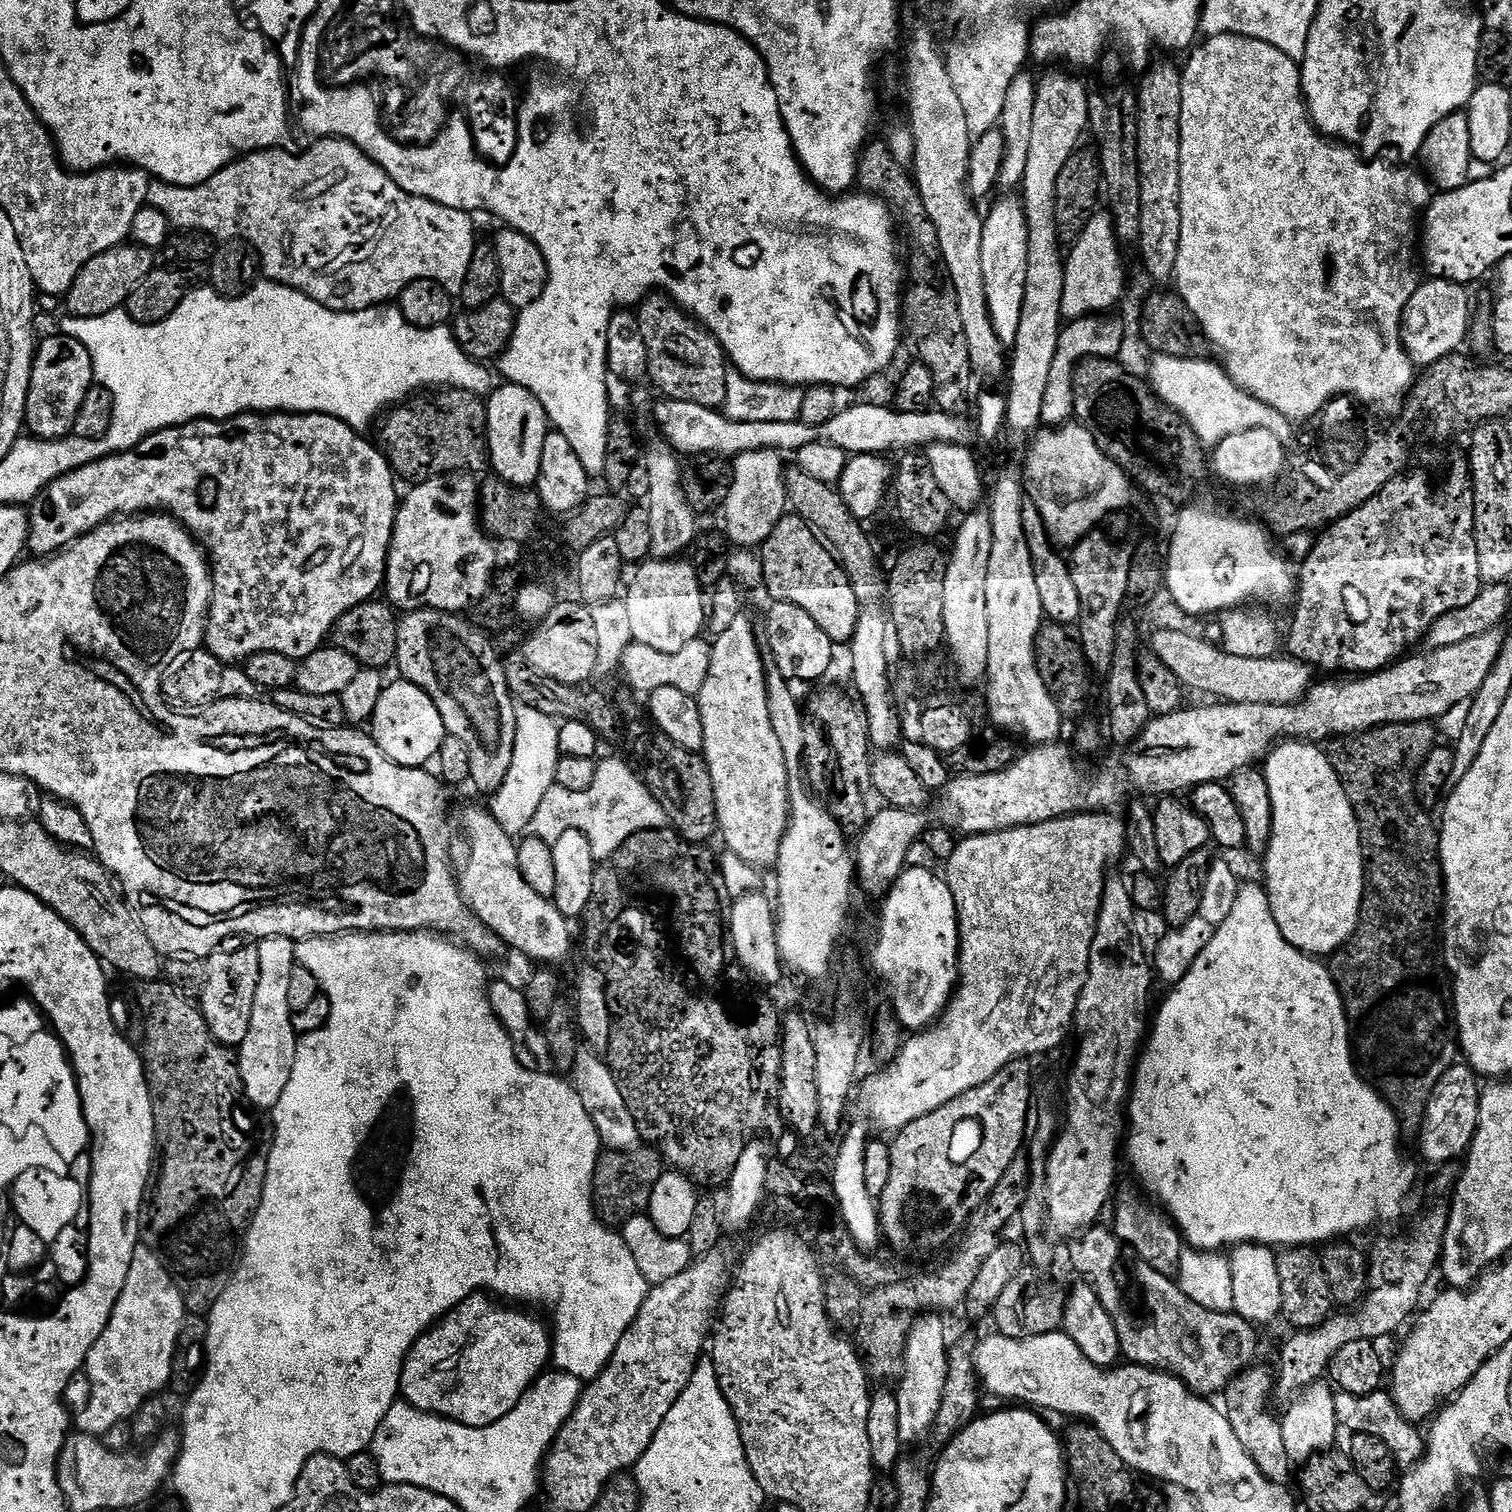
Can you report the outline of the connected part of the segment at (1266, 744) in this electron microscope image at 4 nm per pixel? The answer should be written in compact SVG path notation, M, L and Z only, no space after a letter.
M1500 630L1478 634L1478 638L1466 638L1466 642L1458 642L1458 646L1424 650L1421 656L1405 655L1384 671L1349 679L1352 680L1349 684L1317 683L1309 689L1307 696L1300 703L1290 706L1227 702L1208 702L1205 708L1184 706L1179 712L1152 719L1145 726L1144 733L1132 741L1127 749L1128 757L1124 760L1128 780L1138 791L1145 792L1148 796L1168 798L1173 794L1187 793L1206 782L1227 781L1235 772L1259 765L1281 742L1331 742L1341 736L1355 736L1358 732L1381 728L1383 724L1436 722L1439 716L1454 711L1459 704L1467 705L1472 697L1478 694L1478 690L1482 690L1482 682L1486 682L1486 676L1490 674L1494 662L1498 662L1500 645L1505 637L1505 633Z

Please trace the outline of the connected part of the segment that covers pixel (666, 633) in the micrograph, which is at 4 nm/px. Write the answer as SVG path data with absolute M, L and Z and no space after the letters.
M655 558L649 559L647 562L639 565L635 569L636 577L632 580L632 585L628 588L626 593L626 610L630 610L630 630L632 631L632 638L635 643L642 646L654 646L654 650L662 650L662 654L674 654L674 650L682 650L682 646L686 646L686 642L697 639L701 635L700 632L705 631L706 621L702 616L701 599L705 596L705 589L700 587L695 570L692 569L691 563L684 562L684 564L676 564L680 562L673 562L672 560L658 560Z

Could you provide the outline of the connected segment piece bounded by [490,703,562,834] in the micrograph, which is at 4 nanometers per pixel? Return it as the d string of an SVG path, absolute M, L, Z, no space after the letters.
M516 705L516 737L514 738L514 762L510 762L510 774L497 792L491 793L490 811L492 817L502 826L502 830L513 834L523 834L530 820L538 811L542 798L555 785L558 762L562 755L558 734L560 724L546 714L538 714L530 706Z

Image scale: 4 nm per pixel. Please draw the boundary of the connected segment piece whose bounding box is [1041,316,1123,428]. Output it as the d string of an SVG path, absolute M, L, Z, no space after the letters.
M1104 316L1084 317L1071 321L1061 329L1058 350L1055 352L1053 365L1050 368L1049 385L1046 386L1045 397L1042 400L1041 423L1048 428L1063 427L1075 415L1073 374L1076 365L1087 359L1115 359L1120 352L1123 328L1115 319L1106 320Z

